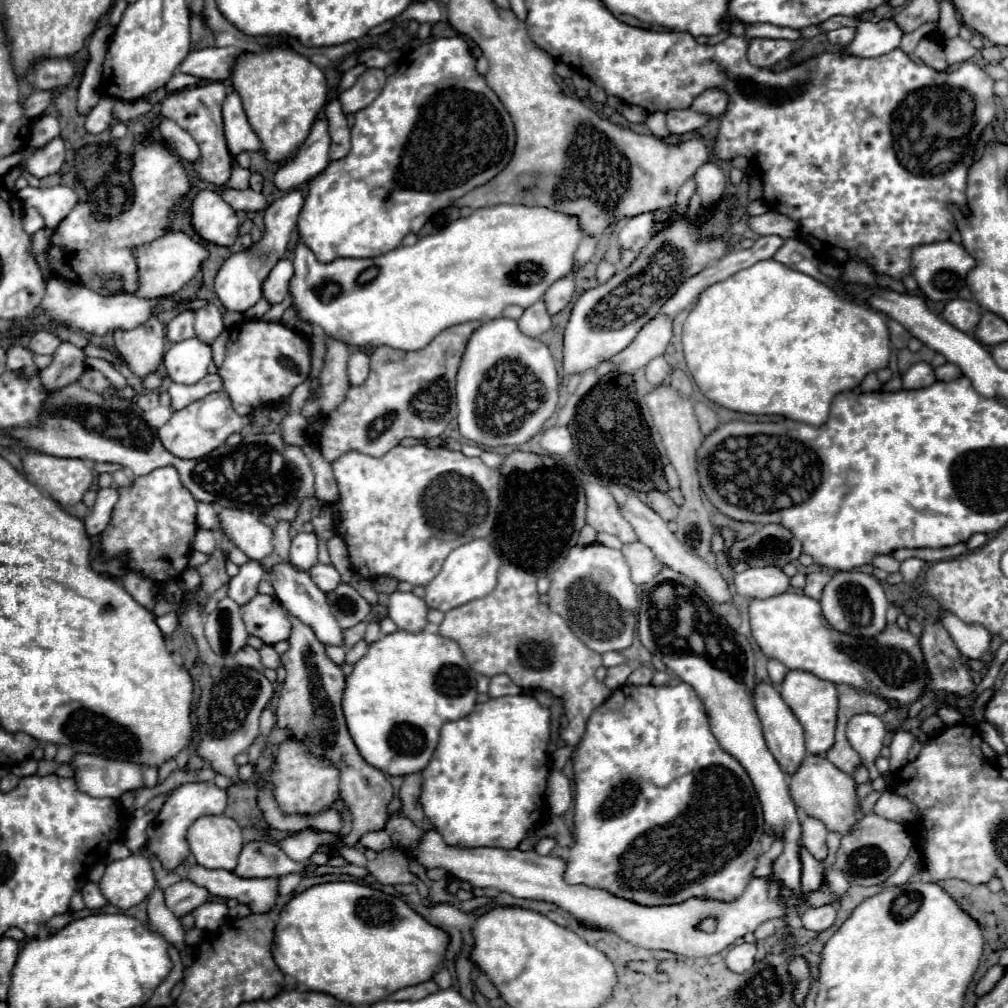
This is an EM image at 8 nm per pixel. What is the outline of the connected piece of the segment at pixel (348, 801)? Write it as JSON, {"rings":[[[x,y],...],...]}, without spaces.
{"rings":[[[296,618],[292,620],[290,650],[282,654],[282,664],[286,668],[286,680],[280,690],[276,718],[280,728],[290,728],[292,736],[304,740],[314,756],[328,756],[340,770],[340,798],[352,810],[352,824],[356,828],[356,838],[366,832],[382,830],[388,820],[386,806],[394,798],[392,784],[384,772],[370,766],[354,746],[344,714],[342,714],[342,694],[344,694],[344,674],[342,668],[326,656],[326,646],[314,636],[312,628]]]}

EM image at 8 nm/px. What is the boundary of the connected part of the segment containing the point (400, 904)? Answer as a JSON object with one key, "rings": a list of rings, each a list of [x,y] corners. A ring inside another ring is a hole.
{"rings":[[[326,882],[296,894],[280,912],[276,938],[272,946],[276,966],[306,984],[314,992],[330,994],[346,1004],[374,1004],[386,1000],[396,990],[430,980],[444,966],[444,954],[450,944],[448,932],[432,926],[416,914],[402,898],[374,890],[356,882]]]}

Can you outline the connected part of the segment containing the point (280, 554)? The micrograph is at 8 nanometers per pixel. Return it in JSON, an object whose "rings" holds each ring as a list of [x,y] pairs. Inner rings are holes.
{"rings":[[[284,520],[274,524],[276,530],[276,548],[270,556],[266,556],[262,560],[264,570],[268,572],[268,568],[272,568],[272,564],[280,564],[280,560],[288,560],[288,550],[290,550],[290,534],[288,534],[290,524],[284,524]]]}

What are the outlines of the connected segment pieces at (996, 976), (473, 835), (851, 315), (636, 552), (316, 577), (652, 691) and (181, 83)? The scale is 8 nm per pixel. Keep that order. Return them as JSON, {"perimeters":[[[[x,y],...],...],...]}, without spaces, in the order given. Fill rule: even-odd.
{"perimeters":[[[[992,966],[986,974],[984,974],[984,978],[978,982],[978,986],[976,986],[976,994],[978,996],[984,996],[984,994],[988,994],[996,984],[998,984],[998,980],[1004,976],[1004,968],[1002,966]]],[[[528,694],[490,698],[488,702],[478,704],[472,714],[444,724],[434,758],[422,772],[424,784],[420,802],[424,814],[448,844],[464,848],[516,848],[526,838],[530,826],[546,812],[544,790],[550,774],[550,760],[546,754],[548,740],[550,712]]],[[[762,260],[706,288],[684,322],[682,344],[688,370],[708,400],[736,412],[778,414],[812,426],[828,420],[834,394],[856,388],[868,372],[890,360],[884,316],[776,260]]],[[[642,542],[624,544],[622,554],[632,570],[632,580],[636,584],[646,584],[648,580],[652,580],[652,576],[656,576],[656,572],[660,572],[660,568],[664,568],[664,564],[660,564],[652,550]]],[[[316,564],[312,570],[310,570],[310,576],[314,580],[314,584],[322,590],[322,592],[332,592],[336,590],[336,586],[342,582],[340,580],[340,574],[336,572],[334,566],[326,566],[326,564]]],[[[684,682],[676,686],[682,686],[682,688],[652,686],[652,684],[622,686],[614,690],[608,696],[608,700],[604,700],[604,704],[600,704],[600,708],[594,708],[594,712],[590,714],[584,736],[580,738],[576,752],[572,756],[576,796],[574,796],[574,830],[572,830],[574,844],[568,846],[566,872],[564,872],[564,880],[568,884],[586,884],[592,888],[604,888],[606,892],[612,892],[614,896],[620,896],[624,900],[632,900],[644,906],[664,906],[664,904],[680,904],[692,896],[720,900],[720,902],[736,900],[736,896],[740,896],[740,892],[744,892],[748,882],[754,878],[752,872],[756,868],[756,860],[768,848],[760,848],[760,838],[764,834],[764,818],[762,818],[762,808],[760,808],[756,790],[752,786],[752,780],[748,772],[740,766],[740,762],[720,748],[718,740],[710,732],[704,704],[694,692],[694,688]],[[624,836],[640,836],[640,840],[636,840],[636,848],[632,848],[632,840],[628,840],[628,848],[624,848]]],[[[176,72],[164,88],[166,88],[168,92],[174,92],[174,90],[182,90],[182,88],[186,88],[186,86],[196,86],[196,84],[200,84],[200,82],[202,82],[202,78],[198,78],[198,76],[188,76],[188,74]]]]}

